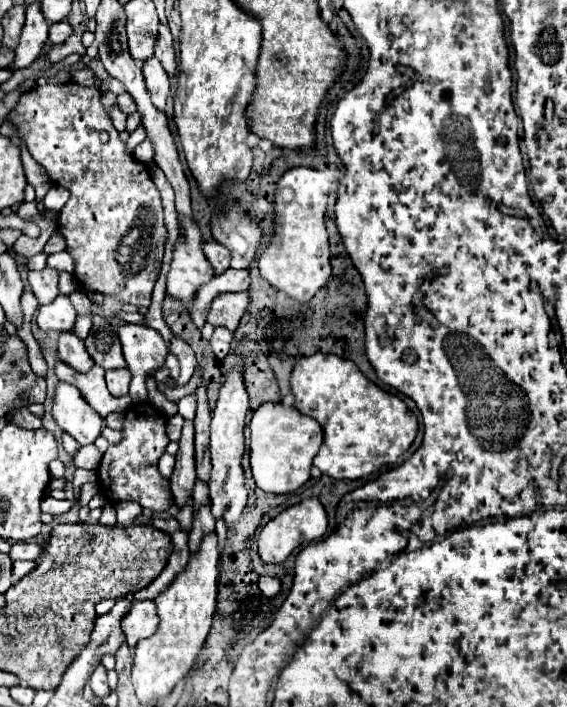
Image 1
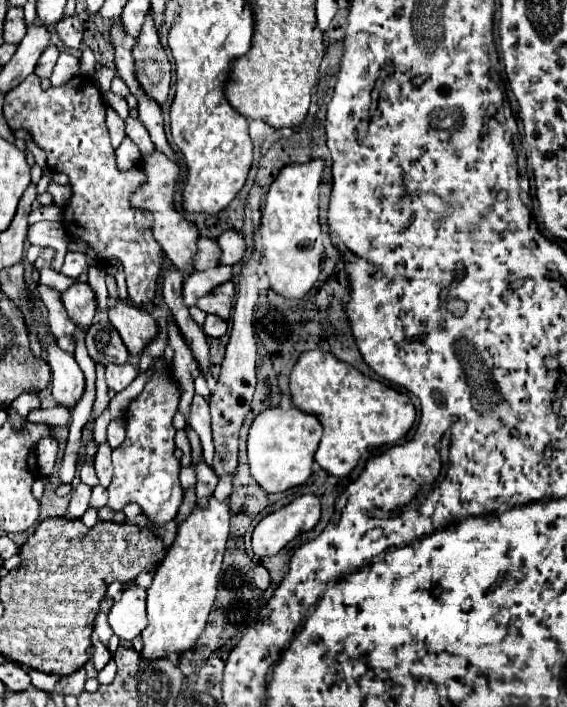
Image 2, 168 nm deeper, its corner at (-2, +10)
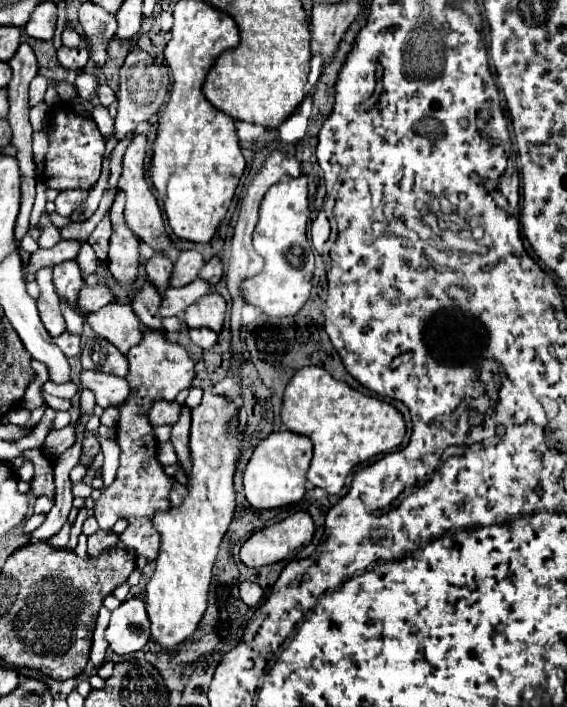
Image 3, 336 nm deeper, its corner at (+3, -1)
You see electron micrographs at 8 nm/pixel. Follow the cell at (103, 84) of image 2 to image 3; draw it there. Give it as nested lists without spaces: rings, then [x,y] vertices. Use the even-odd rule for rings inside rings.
[[[80,73],[76,79],[74,79],[74,89],[76,93],[82,97],[82,99],[92,99],[92,95],[98,91],[98,79],[94,75],[88,75],[88,73]]]

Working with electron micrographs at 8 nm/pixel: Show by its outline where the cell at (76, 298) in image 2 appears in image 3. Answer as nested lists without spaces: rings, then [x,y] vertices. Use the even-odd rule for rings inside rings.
[[[98,283],[94,287],[86,285],[80,291],[80,297],[78,297],[78,305],[82,307],[84,313],[94,313],[94,311],[102,309],[108,303],[114,303],[114,295],[112,295],[110,287],[104,285],[104,283]]]

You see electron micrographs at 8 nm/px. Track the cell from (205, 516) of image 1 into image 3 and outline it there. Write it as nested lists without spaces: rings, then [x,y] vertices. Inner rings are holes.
[[[184,405],[180,411],[178,421],[172,425],[170,431],[170,443],[174,445],[174,451],[178,455],[178,461],[190,473],[190,449],[188,449],[188,435],[190,435],[190,409]]]

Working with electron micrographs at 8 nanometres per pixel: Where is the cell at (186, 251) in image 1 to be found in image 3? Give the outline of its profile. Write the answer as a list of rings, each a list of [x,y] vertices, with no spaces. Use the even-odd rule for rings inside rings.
[[[136,133],[132,137],[126,153],[124,153],[124,163],[122,163],[124,169],[122,169],[122,175],[120,175],[120,181],[118,181],[118,189],[122,189],[126,193],[124,217],[126,217],[128,227],[134,231],[134,235],[140,241],[148,243],[158,253],[168,253],[168,249],[174,249],[174,243],[168,239],[168,235],[164,231],[164,221],[162,221],[158,201],[150,191],[150,183],[148,183],[148,177],[144,173],[144,157],[146,157],[146,135]]]

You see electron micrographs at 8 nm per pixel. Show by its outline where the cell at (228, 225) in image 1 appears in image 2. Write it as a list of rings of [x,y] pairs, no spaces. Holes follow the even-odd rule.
[[[235,228],[225,230],[219,238],[217,238],[219,246],[221,246],[221,264],[239,264],[247,246],[245,246],[245,238],[241,236],[241,232],[237,232]]]

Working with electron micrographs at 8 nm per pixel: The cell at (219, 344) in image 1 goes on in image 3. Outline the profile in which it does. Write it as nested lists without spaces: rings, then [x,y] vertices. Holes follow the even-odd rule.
[[[202,327],[202,329],[190,329],[190,339],[192,339],[194,345],[198,345],[202,349],[210,349],[216,343],[218,335],[214,331]]]

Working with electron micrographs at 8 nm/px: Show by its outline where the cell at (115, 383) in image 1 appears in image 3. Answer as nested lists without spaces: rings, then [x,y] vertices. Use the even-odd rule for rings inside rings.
[[[82,371],[80,373],[80,381],[84,389],[90,389],[96,397],[96,403],[100,407],[112,407],[118,405],[122,401],[126,401],[130,387],[128,381],[118,377],[118,375],[110,375],[110,373],[100,373],[100,371]]]

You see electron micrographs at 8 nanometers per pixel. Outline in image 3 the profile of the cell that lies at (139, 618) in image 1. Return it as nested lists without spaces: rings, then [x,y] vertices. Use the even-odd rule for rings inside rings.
[[[128,599],[112,611],[106,641],[116,655],[136,653],[150,641],[150,619],[142,599]]]

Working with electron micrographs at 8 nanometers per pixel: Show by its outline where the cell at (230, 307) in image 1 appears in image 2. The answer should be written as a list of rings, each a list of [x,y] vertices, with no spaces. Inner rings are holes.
[[[225,282],[225,284],[217,286],[215,290],[211,290],[207,296],[203,296],[197,302],[197,306],[207,314],[215,314],[215,316],[221,316],[223,320],[229,320],[231,308],[233,308],[233,298],[235,298],[235,284]]]

